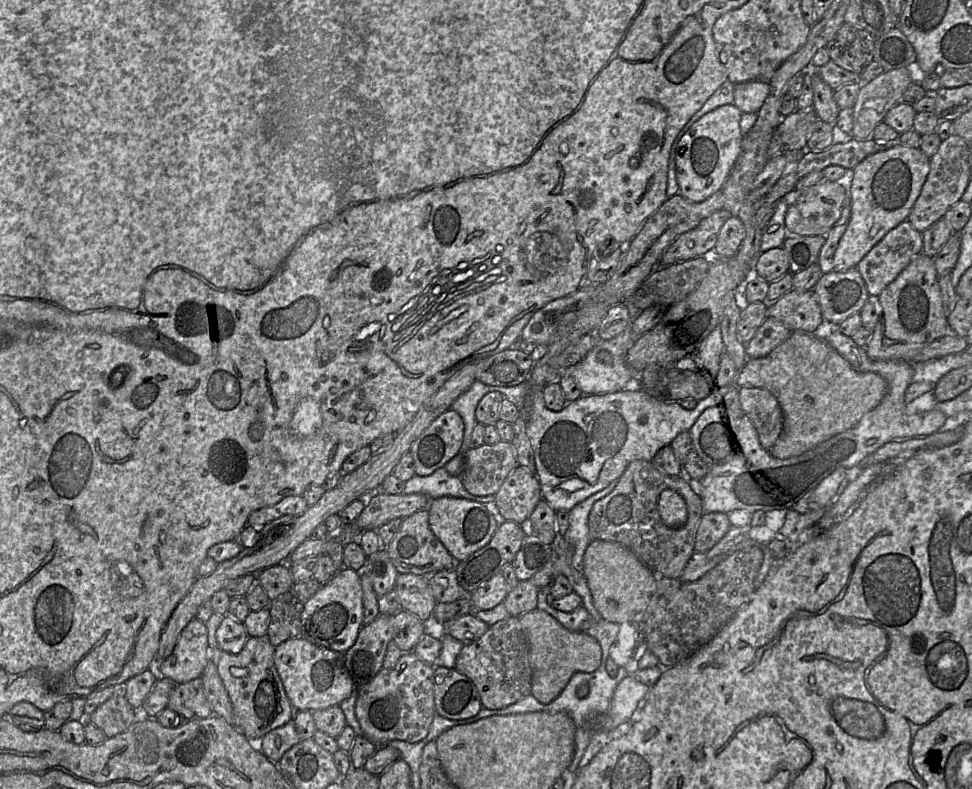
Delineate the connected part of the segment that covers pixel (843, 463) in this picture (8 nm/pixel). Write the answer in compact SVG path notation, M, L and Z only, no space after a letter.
M823 320L823 326L824 333L816 335L824 338L853 368L861 372L878 373L886 380L888 391L885 397L851 429L827 439L801 455L787 459L776 458L763 448L753 422L744 413L740 443L732 459L720 466L709 466L707 474L699 480L704 514L728 514L734 510L745 510L750 514L789 510L835 470L849 470L896 438L912 438L938 432L945 423L947 416L937 410L906 413L905 392L912 383L914 362L901 359L873 360L868 356L866 348L858 346L850 336L838 329L839 325Z

